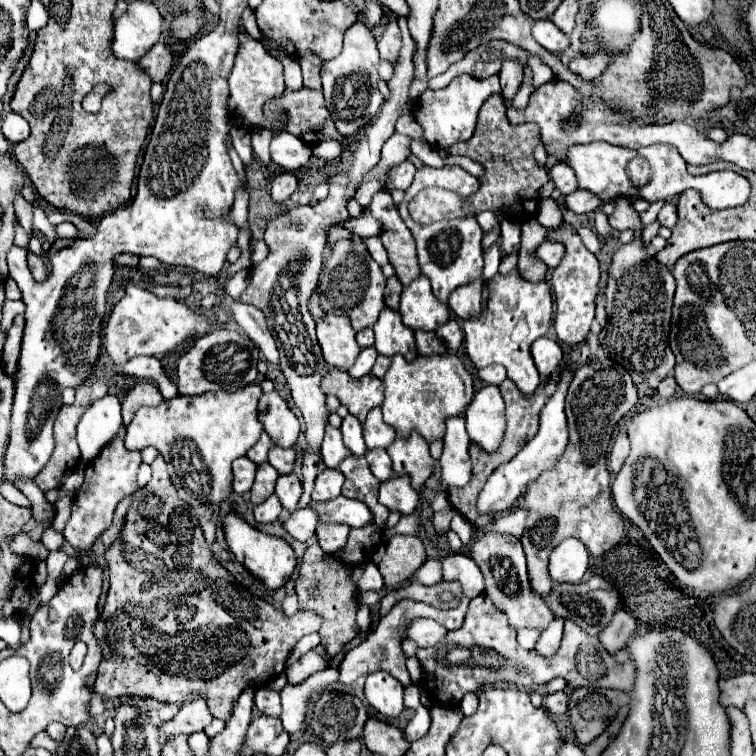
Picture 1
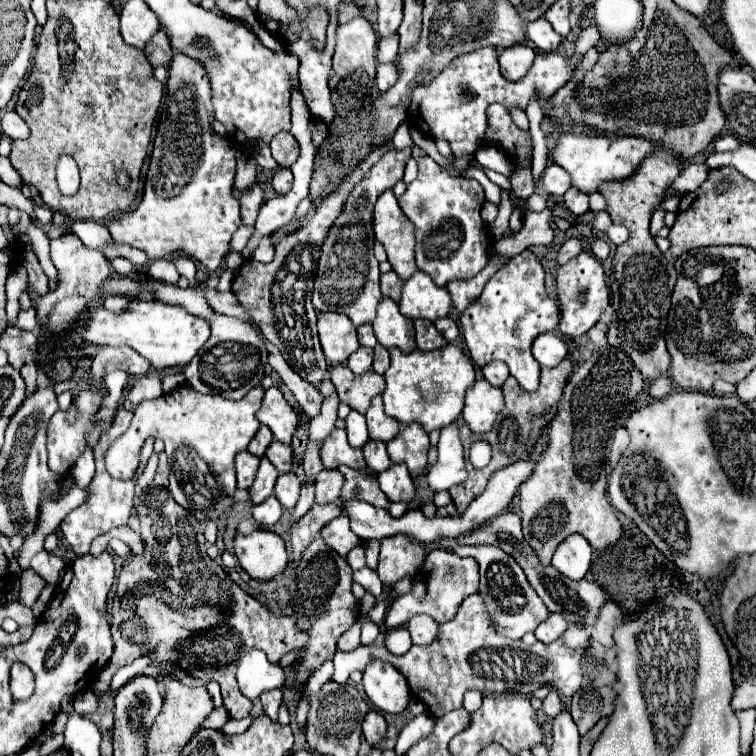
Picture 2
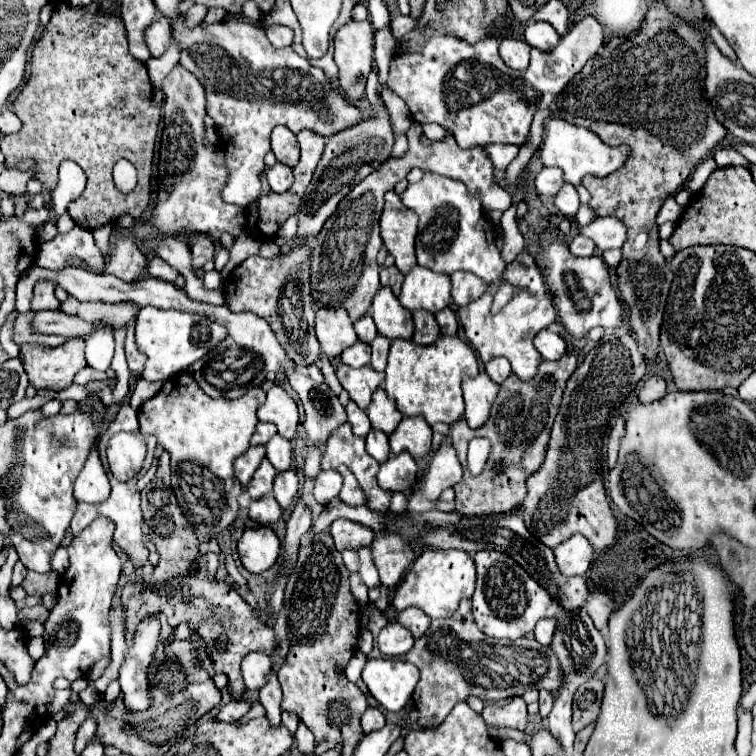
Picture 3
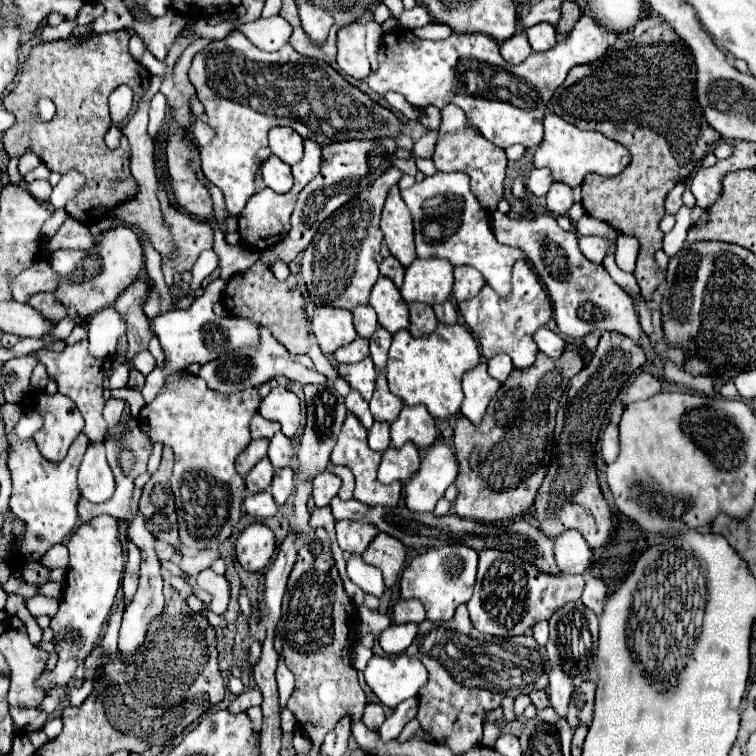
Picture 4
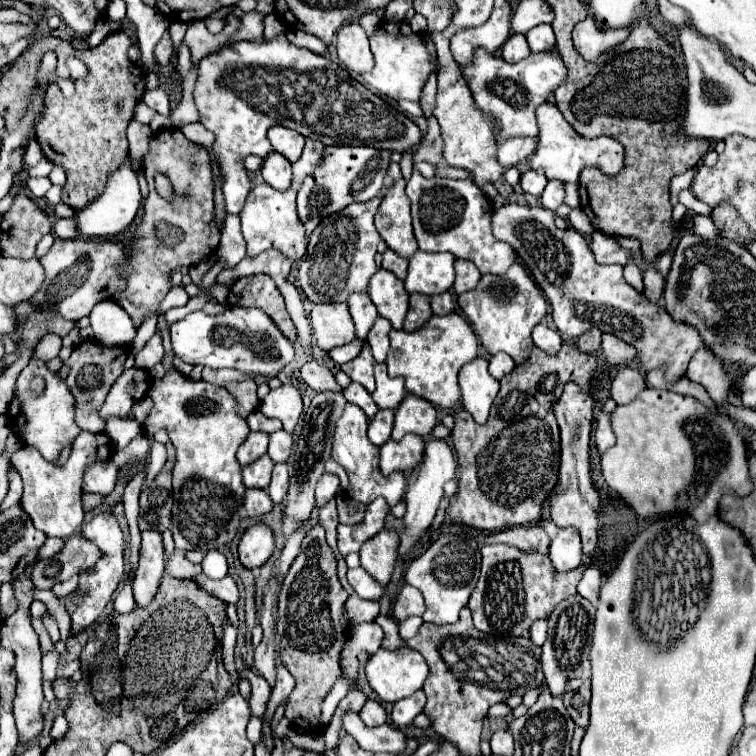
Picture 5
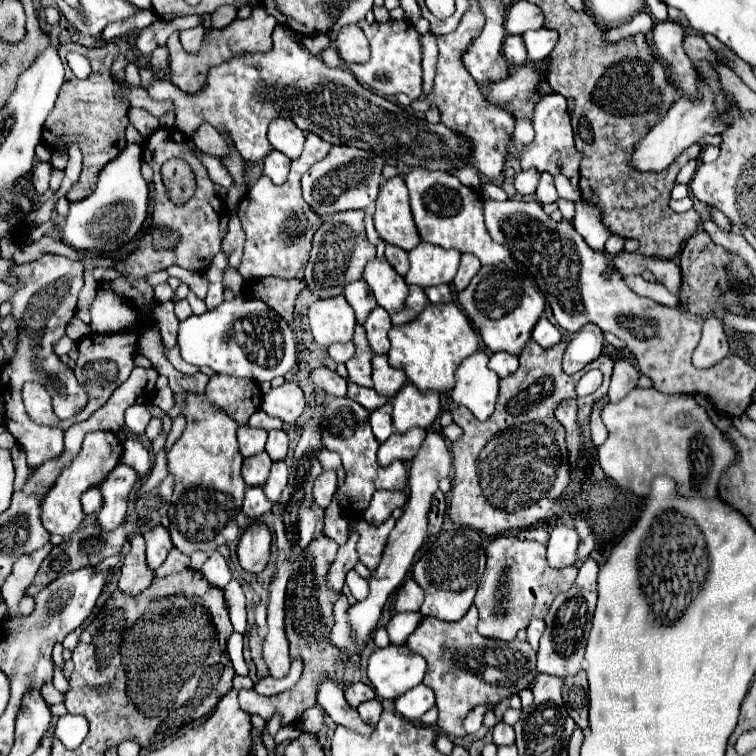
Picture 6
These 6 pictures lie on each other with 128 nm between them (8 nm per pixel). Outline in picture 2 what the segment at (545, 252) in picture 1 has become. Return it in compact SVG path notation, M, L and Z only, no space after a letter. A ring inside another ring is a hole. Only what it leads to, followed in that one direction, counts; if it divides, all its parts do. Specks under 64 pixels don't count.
M570 238L570 240L566 240L566 242L562 244L560 252L558 252L558 264L566 264L568 260L576 258L582 250L584 250L584 248L582 248L582 242L580 242L578 238Z

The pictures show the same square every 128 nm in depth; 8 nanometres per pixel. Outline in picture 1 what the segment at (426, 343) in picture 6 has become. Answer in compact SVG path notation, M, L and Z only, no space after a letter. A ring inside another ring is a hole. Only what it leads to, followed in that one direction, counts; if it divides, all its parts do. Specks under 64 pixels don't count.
M446 352L444 356L418 356L412 362L406 362L404 356L396 354L384 376L384 386L384 422L394 426L396 434L402 438L416 430L426 442L442 438L446 430L446 418L464 414L474 394L470 372L464 368L462 360L452 352Z

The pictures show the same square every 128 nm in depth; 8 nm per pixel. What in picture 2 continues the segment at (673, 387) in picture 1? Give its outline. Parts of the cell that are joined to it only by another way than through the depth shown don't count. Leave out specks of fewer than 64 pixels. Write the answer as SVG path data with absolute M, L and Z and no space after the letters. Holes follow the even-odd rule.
M660 376L660 378L652 380L650 388L648 388L650 396L654 396L654 398L664 398L666 394L670 394L670 390L672 390L672 380L668 376Z

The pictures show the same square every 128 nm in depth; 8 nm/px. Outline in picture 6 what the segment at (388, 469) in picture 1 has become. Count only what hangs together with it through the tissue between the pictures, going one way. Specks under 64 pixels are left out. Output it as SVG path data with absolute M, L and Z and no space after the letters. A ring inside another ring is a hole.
M384 404L380 408L376 408L372 414L370 414L370 424L372 424L372 432L376 436L378 442L384 442L392 432L394 432L394 426L392 426L392 404Z

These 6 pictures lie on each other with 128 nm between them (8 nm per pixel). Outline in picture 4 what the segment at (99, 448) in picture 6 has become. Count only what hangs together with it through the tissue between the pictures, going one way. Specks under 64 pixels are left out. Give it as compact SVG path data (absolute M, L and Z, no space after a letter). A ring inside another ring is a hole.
M80 434L76 442L70 446L68 456L54 464L48 462L40 450L36 448L36 442L30 440L8 440L10 444L10 458L8 468L12 474L12 496L10 496L10 510L16 518L24 520L28 524L24 542L22 542L22 560L38 560L50 546L60 544L68 538L68 534L74 530L78 520L78 500L80 490L76 484L76 474L80 460L88 448L88 438Z

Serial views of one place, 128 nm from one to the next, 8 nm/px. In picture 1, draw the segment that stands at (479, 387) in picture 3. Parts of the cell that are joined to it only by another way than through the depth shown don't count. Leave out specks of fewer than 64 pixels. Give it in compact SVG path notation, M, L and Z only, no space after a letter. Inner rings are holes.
M498 386L480 388L466 408L464 418L470 438L488 452L496 450L506 428L504 400Z

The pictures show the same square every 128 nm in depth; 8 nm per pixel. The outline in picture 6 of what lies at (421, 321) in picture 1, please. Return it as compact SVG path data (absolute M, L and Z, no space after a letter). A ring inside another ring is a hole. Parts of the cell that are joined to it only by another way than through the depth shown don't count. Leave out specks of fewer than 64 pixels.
M420 242L416 248L408 252L410 258L410 270L404 276L406 284L416 286L438 286L438 284L450 284L456 276L458 264L460 264L460 252L450 248L440 248L436 244Z

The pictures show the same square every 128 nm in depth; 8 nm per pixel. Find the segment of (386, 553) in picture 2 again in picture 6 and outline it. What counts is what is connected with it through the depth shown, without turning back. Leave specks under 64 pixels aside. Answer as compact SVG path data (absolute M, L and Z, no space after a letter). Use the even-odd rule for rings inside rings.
M392 516L386 522L382 522L380 526L368 524L364 520L348 522L348 530L358 534L358 556L360 556L360 562L364 566L368 566L370 570L374 570L378 566L382 550L384 550L384 544L386 544L388 534L394 528L394 524L396 524L396 520Z

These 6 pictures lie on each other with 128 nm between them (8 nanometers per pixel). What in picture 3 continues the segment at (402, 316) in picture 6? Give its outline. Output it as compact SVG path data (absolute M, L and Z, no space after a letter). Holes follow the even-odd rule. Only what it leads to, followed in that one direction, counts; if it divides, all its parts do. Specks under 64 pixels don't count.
M416 310L416 312L412 312L412 318L414 318L414 336L412 336L412 340L416 344L422 344L422 346L432 344L440 334L440 328L436 324L434 314L424 312L424 310Z

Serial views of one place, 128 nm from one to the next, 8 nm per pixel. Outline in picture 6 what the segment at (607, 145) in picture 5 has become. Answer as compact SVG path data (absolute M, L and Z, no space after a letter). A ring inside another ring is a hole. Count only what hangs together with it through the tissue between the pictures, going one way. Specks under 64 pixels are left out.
M552 92L542 96L542 100L534 106L534 114L532 114L532 124L536 130L534 140L524 146L522 154L520 154L520 164L522 170L530 170L536 168L538 172L562 172L564 176L574 176L578 172L578 164L580 164L580 152L574 148L574 132L570 126L570 116L568 116L568 106L564 96Z

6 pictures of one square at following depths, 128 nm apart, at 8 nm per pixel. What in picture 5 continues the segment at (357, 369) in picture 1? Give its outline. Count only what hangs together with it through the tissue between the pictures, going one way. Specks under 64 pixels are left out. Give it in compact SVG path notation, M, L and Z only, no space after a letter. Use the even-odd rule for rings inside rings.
M354 338L352 342L344 344L344 346L338 346L338 348L332 348L328 354L330 358L336 362L336 364L344 364L344 362L350 362L354 360L362 350L362 340L360 338Z

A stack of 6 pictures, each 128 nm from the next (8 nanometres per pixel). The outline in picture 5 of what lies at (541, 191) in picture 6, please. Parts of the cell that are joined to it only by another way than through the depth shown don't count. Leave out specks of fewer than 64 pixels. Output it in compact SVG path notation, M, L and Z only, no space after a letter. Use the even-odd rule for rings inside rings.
M548 180L540 200L542 200L544 208L556 210L564 202L564 184L560 180Z

